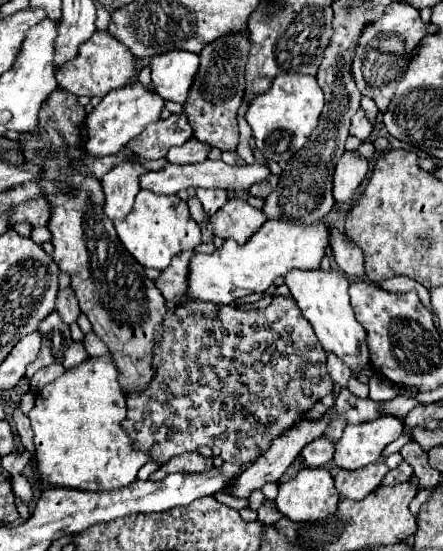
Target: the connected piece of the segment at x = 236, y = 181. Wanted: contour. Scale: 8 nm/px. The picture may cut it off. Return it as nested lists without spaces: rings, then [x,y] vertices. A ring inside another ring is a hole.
[[[206,159],[206,161],[194,163],[194,165],[172,165],[172,163],[168,163],[160,171],[148,171],[148,173],[140,175],[140,187],[148,189],[148,191],[154,191],[158,195],[172,195],[172,193],[178,193],[180,189],[188,189],[188,187],[246,191],[254,183],[260,183],[264,179],[268,179],[268,175],[270,175],[270,169],[266,165],[258,165],[258,163],[254,163],[254,165],[226,165],[224,161]]]

